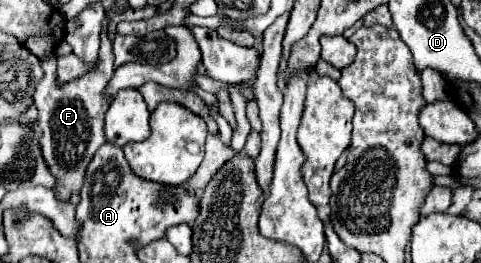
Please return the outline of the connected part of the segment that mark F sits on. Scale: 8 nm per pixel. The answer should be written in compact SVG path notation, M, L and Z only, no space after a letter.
M106 20L102 32L100 46L100 64L92 74L86 74L78 80L72 80L64 86L56 84L56 54L48 54L40 58L40 66L44 76L36 84L34 104L38 108L38 126L40 126L40 146L44 152L44 160L48 160L48 168L60 180L56 192L60 192L60 200L68 200L72 190L80 190L84 182L84 172L88 168L88 160L92 160L94 152L106 142L104 136L104 114L108 110L108 98L102 96L108 80L112 78L112 44L106 34Z

